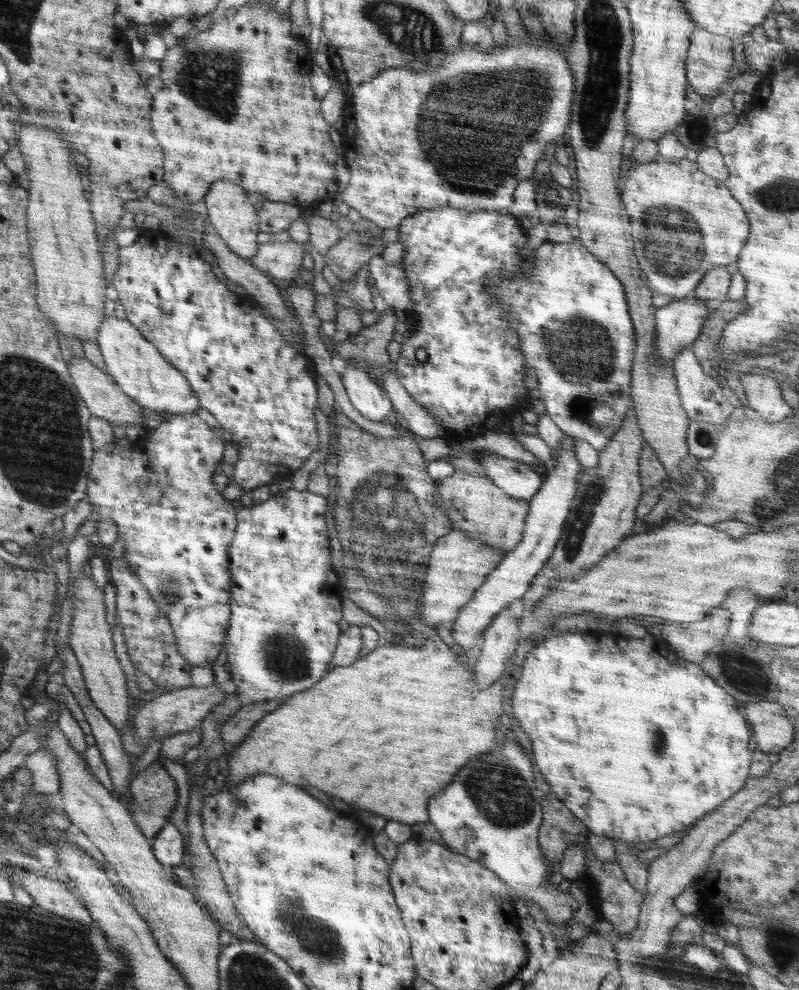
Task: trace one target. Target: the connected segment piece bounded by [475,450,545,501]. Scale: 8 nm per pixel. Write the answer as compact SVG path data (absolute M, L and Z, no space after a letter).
M476 450L476 462L482 465L486 477L490 479L498 488L501 488L512 498L529 501L542 486L545 474L542 470L531 468L522 461L510 460L498 454L492 454L486 450Z

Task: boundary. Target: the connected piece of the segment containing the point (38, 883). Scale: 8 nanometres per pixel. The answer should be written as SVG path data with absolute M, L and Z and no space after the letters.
M12 862L10 867L9 877L18 881L38 906L84 925L94 924L88 909L66 883L48 878L45 874L36 871L22 871Z

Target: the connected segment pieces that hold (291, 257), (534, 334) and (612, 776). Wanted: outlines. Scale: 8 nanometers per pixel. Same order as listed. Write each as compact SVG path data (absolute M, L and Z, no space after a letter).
M293 241L259 244L258 253L248 262L278 280L293 280L303 270L304 248Z
M574 238L568 243L552 243L550 240L542 244L536 250L536 257L527 259L532 264L531 273L526 276L521 268L514 272L512 278L504 278L498 274L488 276L488 284L486 290L490 289L490 293L494 293L500 303L504 305L504 309L508 311L508 322L512 322L512 326L516 326L516 334L520 338L520 350L524 352L526 360L524 360L524 368L534 368L538 378L538 392L542 396L546 413L552 417L552 421L558 425L558 428L566 434L575 438L585 440L597 451L604 450L608 440L618 432L618 428L622 426L624 414L632 409L631 400L631 380L632 367L634 362L634 351L636 350L636 336L632 318L628 312L625 290L623 284L614 276L614 273L605 265L598 261L588 250L581 244L578 238Z
M610 630L610 631L611 631L611 636L602 636L602 638L596 638L596 636L591 636L591 635L590 635L590 634L588 634L588 633L587 633L587 632L578 632L578 633L577 633L577 632L576 632L576 633L572 633L572 632L570 632L570 633L569 633L569 632L568 632L568 633L562 633L562 634L561 634L561 633L558 633L558 632L556 632L556 633L554 633L554 634L553 634L553 635L552 635L552 636L550 636L550 637L547 637L547 638L545 638L545 639L544 639L544 642L541 642L541 643L538 643L538 645L539 645L539 646L536 646L536 647L534 647L534 648L533 648L533 649L532 649L532 650L531 650L531 651L530 651L530 652L529 652L529 653L528 653L528 654L527 654L527 655L526 655L526 659L525 659L525 660L524 660L524 665L523 665L523 667L522 667L522 668L523 668L523 669L522 669L522 672L521 672L521 675L520 675L520 680L517 680L517 682L516 682L516 684L515 684L515 687L514 687L514 696L512 696L512 712L514 712L514 716L516 716L516 720L520 720L520 726L522 726L522 728L524 728L524 730L526 730L526 734L528 734L528 736L530 736L530 740L532 740L532 748L534 748L534 762L536 762L536 766L538 766L538 770L540 770L540 772L542 772L542 774L544 774L544 778L546 778L546 782L548 782L548 784L550 784L550 786L552 786L552 790L554 790L554 794L556 794L556 798L558 798L558 800L560 800L560 802L562 802L562 804L563 804L563 805L564 805L564 806L565 806L565 807L566 807L566 808L568 808L568 810L570 810L570 811L572 811L572 814L573 814L573 815L574 815L574 816L575 816L575 817L576 817L576 818L577 818L577 819L578 819L578 820L579 820L579 822L582 822L582 824L583 824L583 825L584 825L584 826L585 826L585 827L587 827L587 830L589 830L589 831L590 831L590 832L593 832L593 833L594 833L594 834L597 834L597 835L600 835L600 836L606 836L606 837L607 837L607 838L617 838L617 839L620 839L620 840L623 840L623 841L626 841L626 842L628 842L628 843L632 843L632 842L637 842L637 841L638 841L638 842L650 842L650 841L651 841L651 842L652 842L652 841L654 841L654 840L657 840L657 839L658 839L658 838L662 838L662 837L663 837L663 836L668 836L668 834L672 834L672 833L674 833L674 832L678 832L678 831L680 831L680 830L682 830L682 829L684 829L684 828L686 828L686 827L688 827L688 826L692 826L692 825L693 825L693 823L695 823L695 822L696 822L696 821L698 821L698 820L699 820L699 819L700 819L700 818L702 818L702 816L704 816L704 815L706 815L706 814L707 814L707 813L708 813L708 812L710 812L710 811L712 811L712 810L714 810L714 809L715 809L715 808L716 808L716 807L719 807L719 806L720 806L720 805L721 805L721 804L722 804L722 803L723 803L723 802L724 802L724 801L725 801L725 800L728 800L728 799L729 799L729 798L730 798L730 797L731 797L731 796L732 796L732 795L733 795L733 794L736 794L736 793L737 793L737 792L738 792L738 791L739 791L739 790L740 790L740 789L741 789L741 788L742 788L742 787L743 787L743 786L744 786L744 784L745 784L745 782L746 782L746 780L748 780L748 778L749 778L749 777L750 777L750 776L749 776L749 775L750 775L750 764L751 764L751 762L752 762L752 751L750 751L750 732L751 732L751 728L750 728L750 727L749 727L749 724L748 724L748 723L747 723L747 720L746 720L746 719L745 719L745 715L744 715L744 713L743 713L743 712L736 712L736 710L738 710L738 708L740 708L740 706L741 706L741 705L739 705L739 704L738 704L738 702L737 702L737 700L736 700L736 699L735 699L735 698L732 698L732 696L730 696L730 694L726 694L726 691L725 691L725 690L724 690L724 688L722 688L722 687L721 687L721 686L718 686L718 683L716 683L716 681L715 681L715 680L714 680L714 679L713 679L713 678L712 678L712 677L711 677L711 676L708 676L708 675L707 675L707 674L706 674L706 673L705 673L705 672L704 672L704 671L703 671L703 670L702 670L702 669L701 669L701 668L700 668L700 667L699 667L699 666L698 666L698 665L696 665L696 664L693 664L693 663L690 663L690 662L687 662L687 661L686 661L686 662L682 662L682 661L680 661L680 662L670 662L670 660L667 660L667 659L666 659L666 658L664 658L664 656L661 656L661 655L660 655L660 654L659 654L659 653L658 653L658 652L657 652L657 650L656 650L656 648L654 648L654 646L650 646L650 636L648 636L648 635L646 635L646 636L645 636L645 638L642 638L642 639L636 639L636 638L621 638L621 639L620 639L620 641L619 641L619 639L618 639L618 638L617 638L617 636L616 636L616 634L612 634L612 630Z

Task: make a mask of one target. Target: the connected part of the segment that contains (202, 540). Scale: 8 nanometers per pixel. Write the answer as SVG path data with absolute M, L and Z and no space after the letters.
M196 413L173 414L171 418L163 419L156 426L154 432L150 434L148 443L148 452L142 450L134 450L133 446L129 446L120 442L116 437L112 442L108 442L102 448L96 448L95 460L91 468L91 482L88 483L88 502L92 505L92 514L99 513L101 518L110 518L117 525L118 539L124 541L124 553L130 561L131 568L134 569L136 576L140 577L143 584L147 586L148 593L155 600L155 604L161 608L161 612L165 618L169 619L178 653L184 656L188 663L194 667L204 665L213 665L216 660L220 659L219 654L224 648L225 638L229 628L229 619L231 611L229 607L229 599L231 594L231 576L228 572L228 545L236 532L236 511L232 501L224 500L222 492L215 489L212 476L215 473L216 464L222 462L224 455L224 439L219 438L216 430L211 428Z

